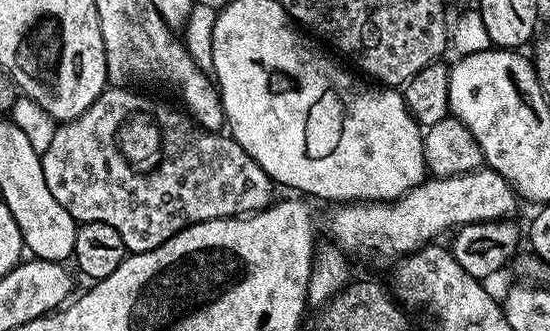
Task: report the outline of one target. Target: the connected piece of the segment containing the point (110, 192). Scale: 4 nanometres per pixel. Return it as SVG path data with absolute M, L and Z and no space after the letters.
M110 86L101 92L101 96L78 119L62 122L54 130L47 149L40 152L43 177L47 181L47 189L51 189L51 197L55 197L55 201L59 201L59 205L63 205L63 209L67 209L67 213L71 213L71 217L76 219L78 224L103 221L114 227L119 232L119 237L123 237L126 252L136 253L154 251L156 247L163 245L163 241L167 241L172 235L193 223L202 223L212 219L235 219L239 215L252 215L254 211L264 211L269 206L274 198L273 190L275 190L269 174L233 138L225 133L202 129L194 124L192 118L184 110L176 111L175 108L168 107L165 103L156 103L145 95L148 94L138 93L127 87Z

